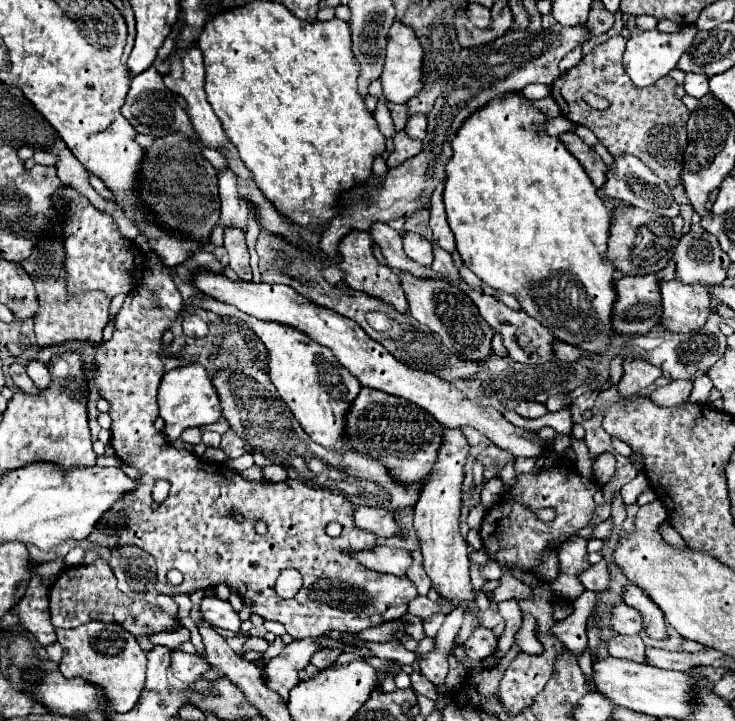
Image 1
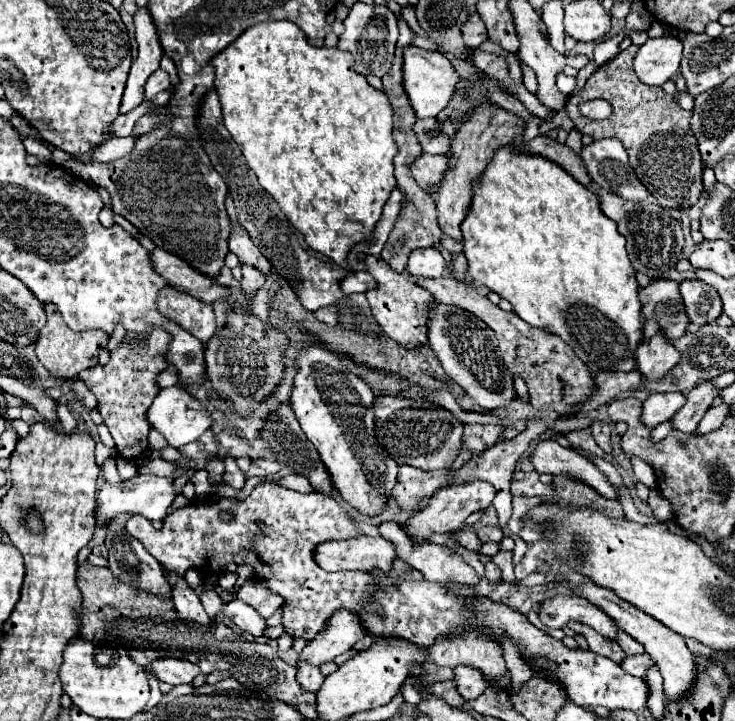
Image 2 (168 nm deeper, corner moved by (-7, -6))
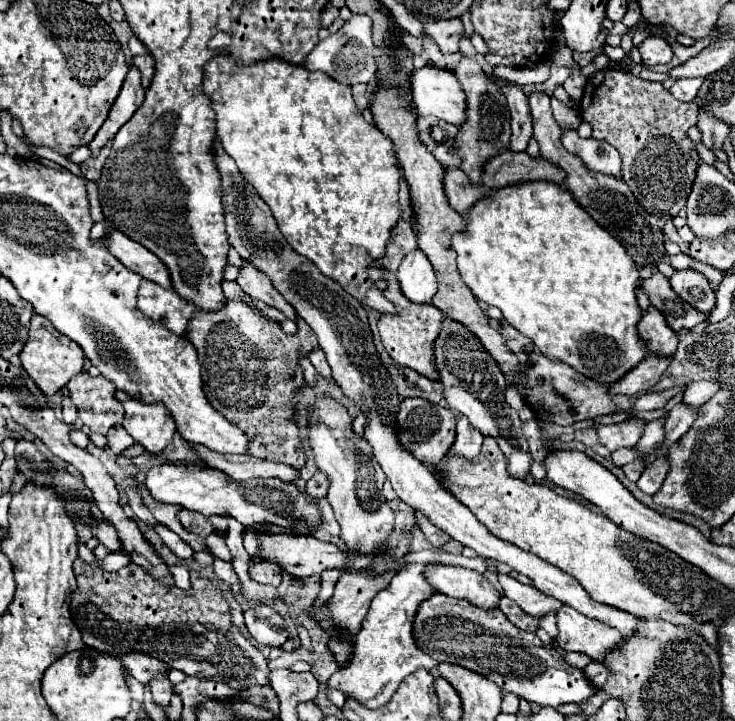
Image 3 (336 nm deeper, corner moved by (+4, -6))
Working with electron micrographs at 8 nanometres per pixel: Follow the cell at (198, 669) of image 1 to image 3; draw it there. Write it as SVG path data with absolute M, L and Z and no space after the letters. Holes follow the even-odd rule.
M130 651L130 653L118 653L118 657L120 657L124 669L128 669L130 675L132 675L136 681L144 683L144 685L148 685L148 681L150 681L154 675L158 675L158 673L168 673L168 665L166 665L166 663L162 663L160 659L154 659L154 657L146 655L146 653Z

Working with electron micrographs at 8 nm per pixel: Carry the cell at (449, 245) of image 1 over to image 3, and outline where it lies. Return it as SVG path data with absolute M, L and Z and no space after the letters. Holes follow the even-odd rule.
M464 57L456 67L454 67L454 75L458 77L460 85L466 91L466 99L468 99L468 121L466 125L460 127L458 135L456 135L456 153L464 159L462 161L462 171L474 181L480 183L482 177L482 167L484 161L492 155L498 155L502 151L508 151L508 141L510 141L510 113L508 113L508 103L504 93L500 91L500 87L484 73L482 65L478 65L476 59L468 59Z

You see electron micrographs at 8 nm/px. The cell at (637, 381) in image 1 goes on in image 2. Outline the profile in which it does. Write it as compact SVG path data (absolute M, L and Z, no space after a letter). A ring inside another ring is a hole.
M657 333L637 347L635 359L637 371L643 375L643 379L659 381L671 367L679 363L679 351L675 351L675 347L661 333Z

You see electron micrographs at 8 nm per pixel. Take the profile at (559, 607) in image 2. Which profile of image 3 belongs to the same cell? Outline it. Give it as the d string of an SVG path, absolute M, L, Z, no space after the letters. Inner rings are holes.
M498 575L498 583L504 589L504 597L512 599L514 603L518 603L522 607L522 611L526 611L532 617L544 617L548 611L552 609L560 609L560 601L554 601L552 597L540 593L536 587L524 585L520 581L516 581L510 575Z

